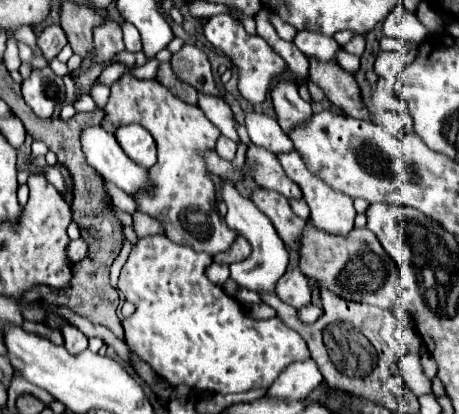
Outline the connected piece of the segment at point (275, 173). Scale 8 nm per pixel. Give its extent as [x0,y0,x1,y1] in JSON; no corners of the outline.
[246,144,302,198]

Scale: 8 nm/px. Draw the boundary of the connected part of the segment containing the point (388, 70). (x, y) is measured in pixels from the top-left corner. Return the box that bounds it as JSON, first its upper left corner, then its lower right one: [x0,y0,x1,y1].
[374,46,416,82]

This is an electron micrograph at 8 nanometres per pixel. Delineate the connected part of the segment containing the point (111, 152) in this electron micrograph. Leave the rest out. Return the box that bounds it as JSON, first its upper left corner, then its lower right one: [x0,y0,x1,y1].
[82,128,150,196]

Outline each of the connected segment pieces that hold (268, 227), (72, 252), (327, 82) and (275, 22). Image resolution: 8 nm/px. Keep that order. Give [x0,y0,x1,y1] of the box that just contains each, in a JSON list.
[[220,180,288,292],[66,240,88,262],[310,58,368,120],[270,14,296,40]]

